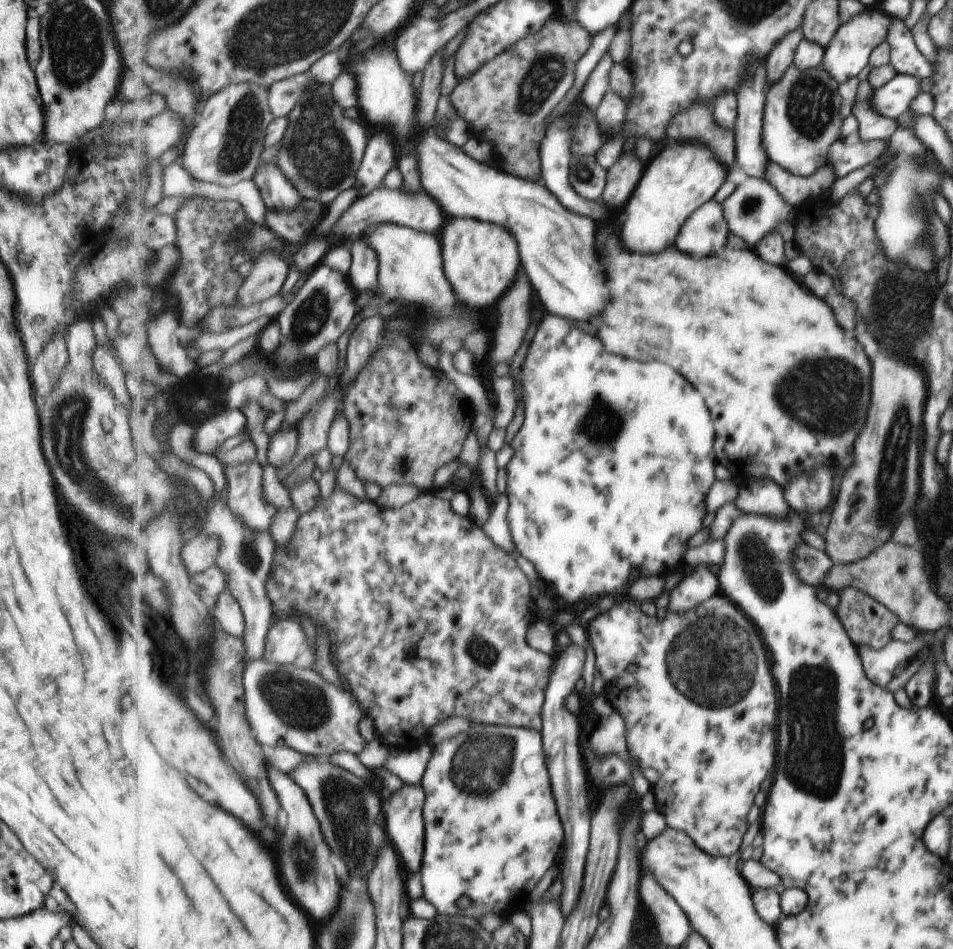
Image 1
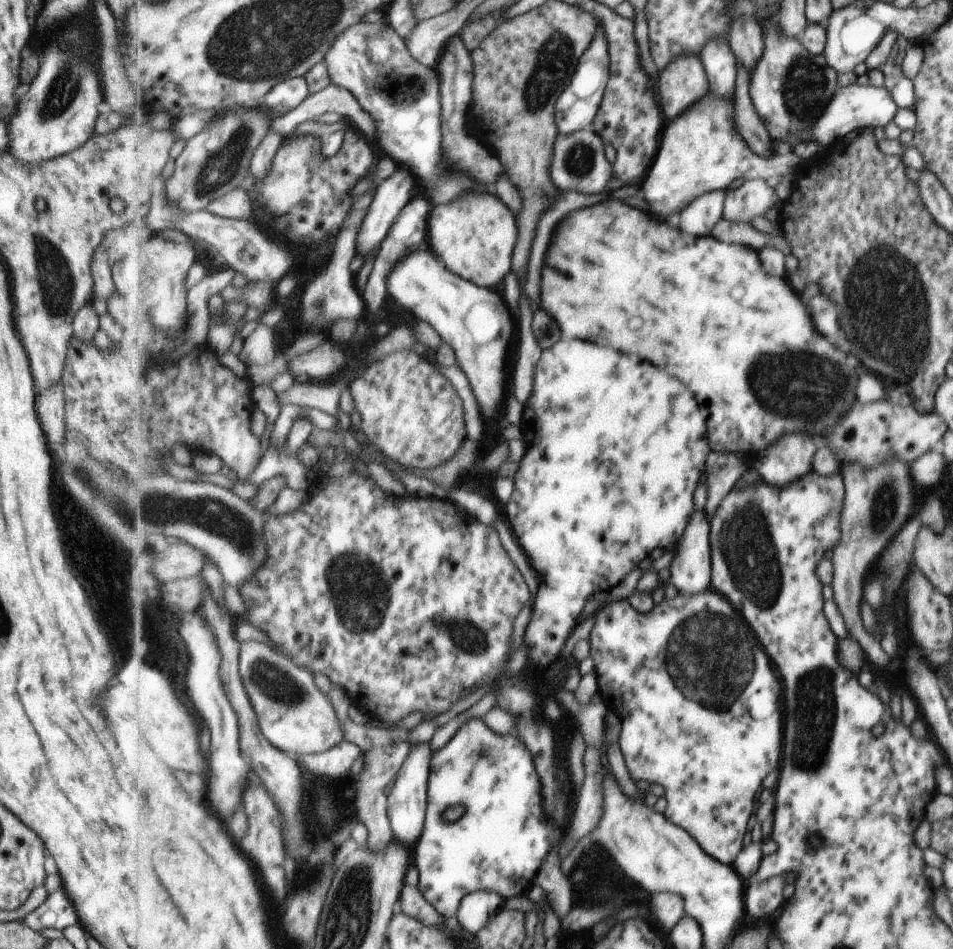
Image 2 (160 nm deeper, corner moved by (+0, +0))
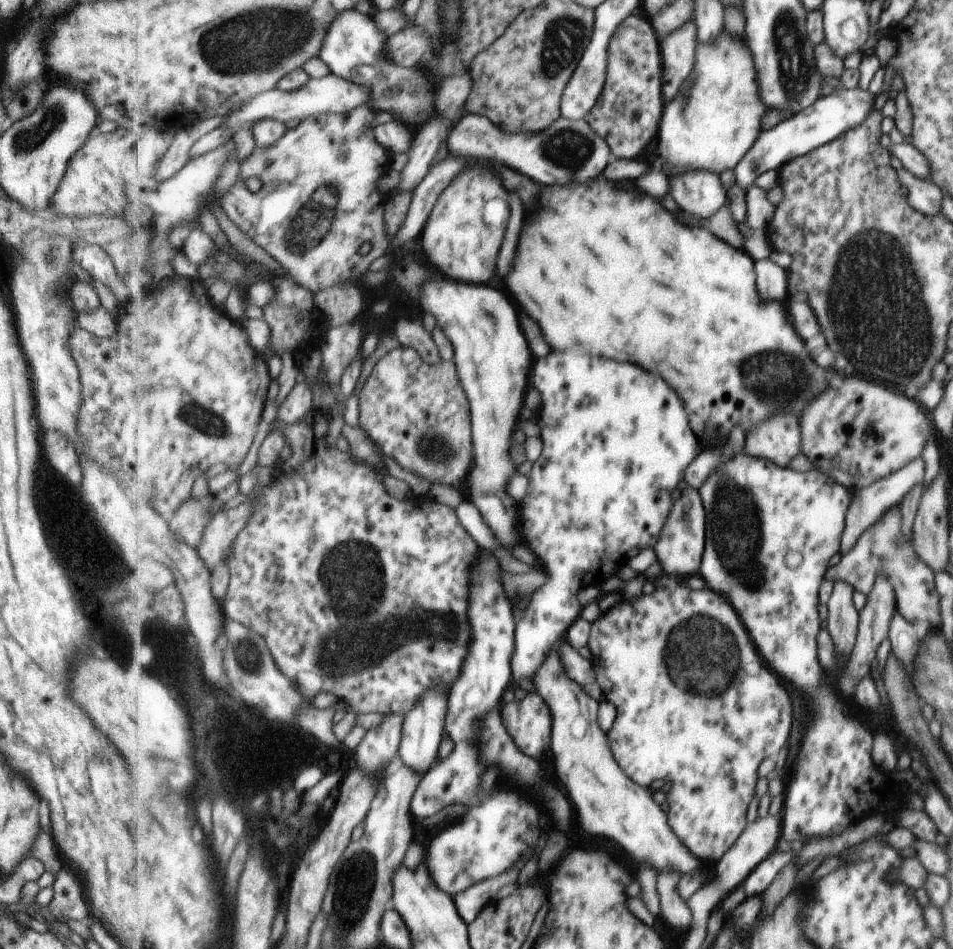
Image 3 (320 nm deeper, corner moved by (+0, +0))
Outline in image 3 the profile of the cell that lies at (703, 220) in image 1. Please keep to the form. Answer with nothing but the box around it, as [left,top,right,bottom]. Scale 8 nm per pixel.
[671,169,728,218]

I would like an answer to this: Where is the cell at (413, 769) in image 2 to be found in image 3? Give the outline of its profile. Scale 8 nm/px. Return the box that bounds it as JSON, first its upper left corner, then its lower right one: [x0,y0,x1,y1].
[399,690,449,773]

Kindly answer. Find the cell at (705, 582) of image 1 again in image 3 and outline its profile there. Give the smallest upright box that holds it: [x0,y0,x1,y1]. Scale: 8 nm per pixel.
[654,488,706,575]

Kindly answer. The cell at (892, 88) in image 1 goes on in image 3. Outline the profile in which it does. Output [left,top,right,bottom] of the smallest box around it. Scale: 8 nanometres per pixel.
[735,88,875,190]

